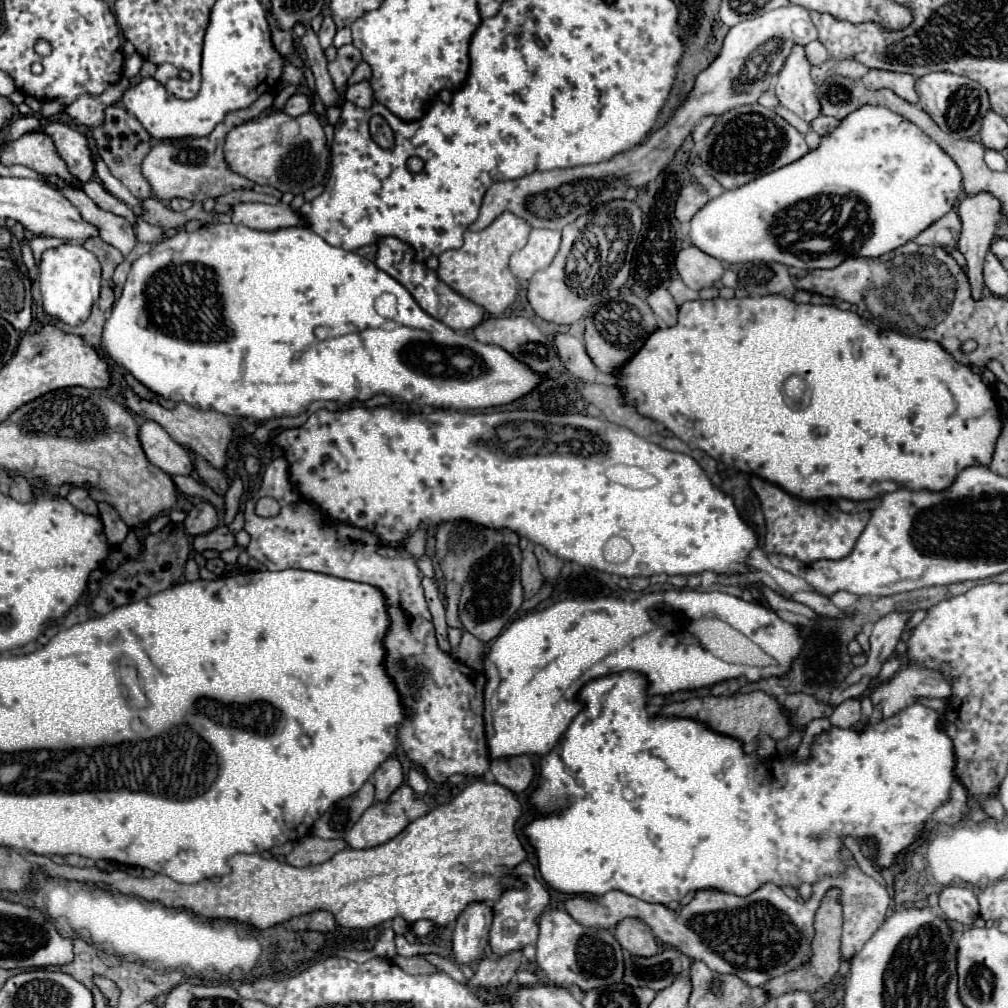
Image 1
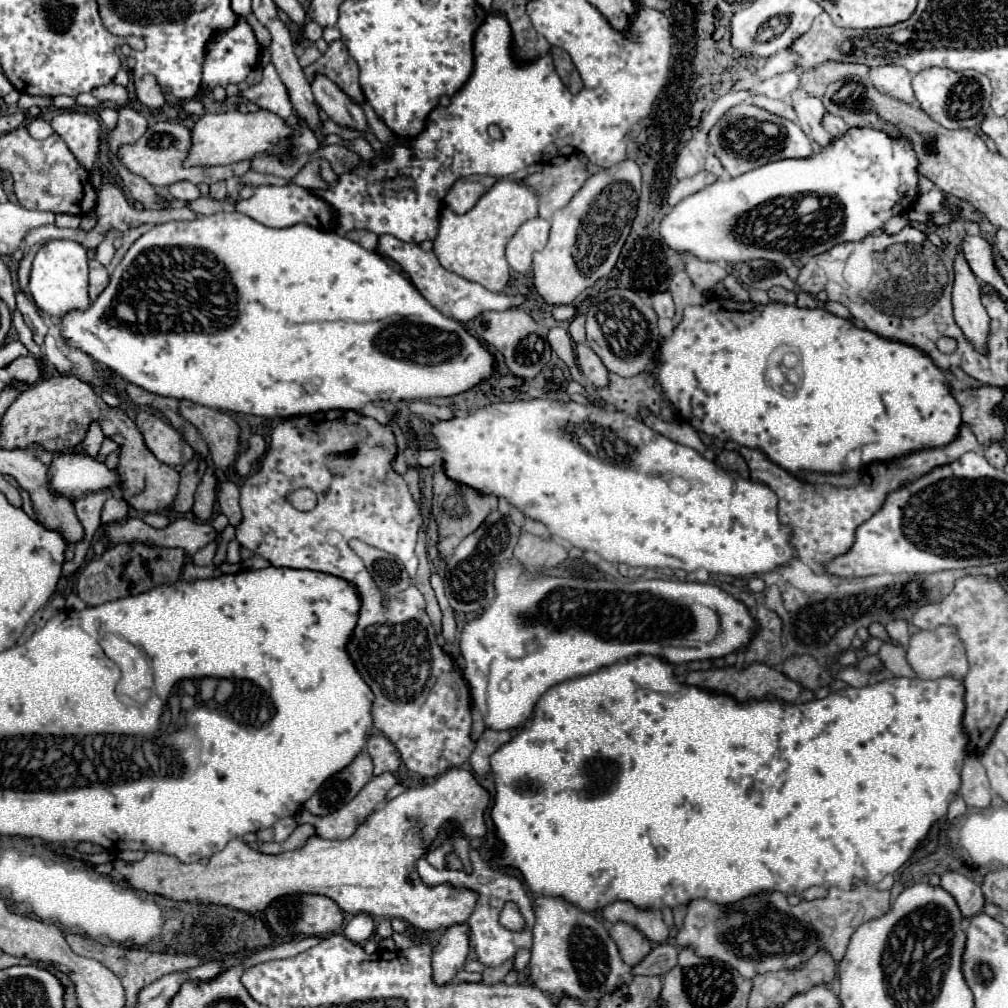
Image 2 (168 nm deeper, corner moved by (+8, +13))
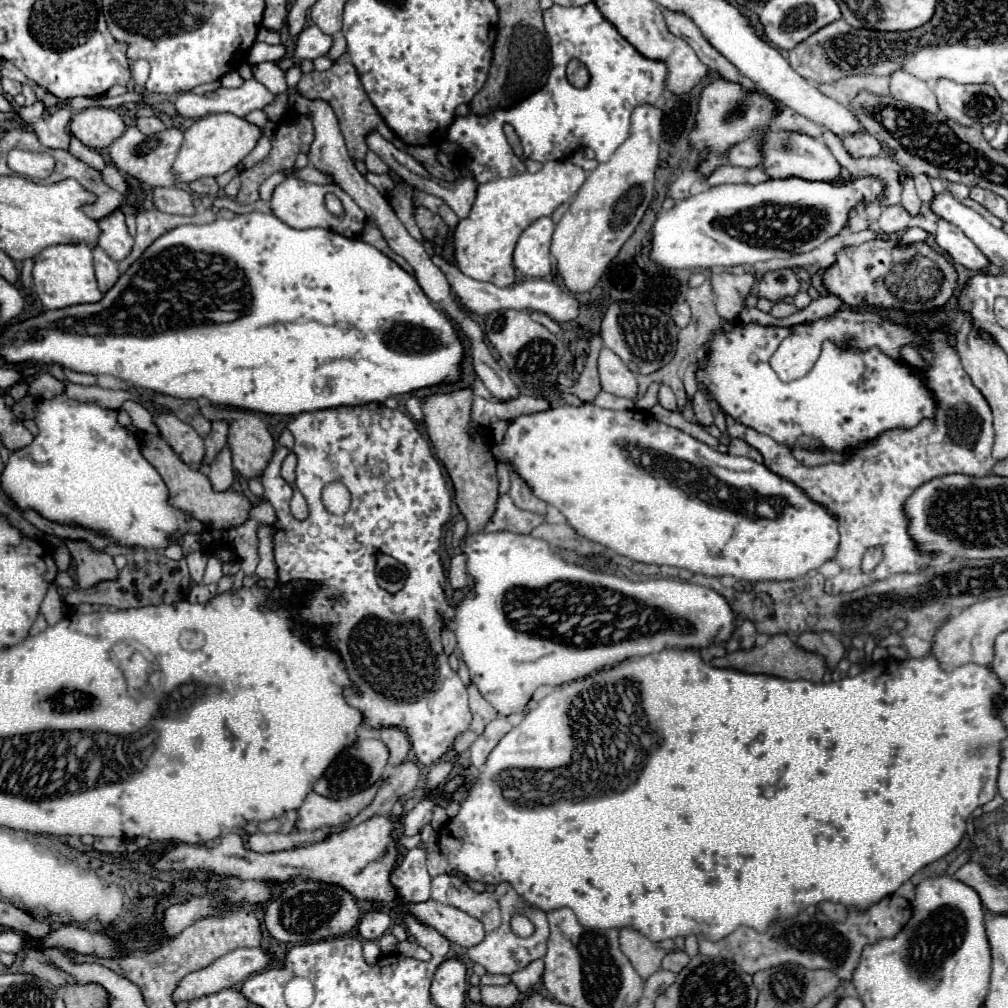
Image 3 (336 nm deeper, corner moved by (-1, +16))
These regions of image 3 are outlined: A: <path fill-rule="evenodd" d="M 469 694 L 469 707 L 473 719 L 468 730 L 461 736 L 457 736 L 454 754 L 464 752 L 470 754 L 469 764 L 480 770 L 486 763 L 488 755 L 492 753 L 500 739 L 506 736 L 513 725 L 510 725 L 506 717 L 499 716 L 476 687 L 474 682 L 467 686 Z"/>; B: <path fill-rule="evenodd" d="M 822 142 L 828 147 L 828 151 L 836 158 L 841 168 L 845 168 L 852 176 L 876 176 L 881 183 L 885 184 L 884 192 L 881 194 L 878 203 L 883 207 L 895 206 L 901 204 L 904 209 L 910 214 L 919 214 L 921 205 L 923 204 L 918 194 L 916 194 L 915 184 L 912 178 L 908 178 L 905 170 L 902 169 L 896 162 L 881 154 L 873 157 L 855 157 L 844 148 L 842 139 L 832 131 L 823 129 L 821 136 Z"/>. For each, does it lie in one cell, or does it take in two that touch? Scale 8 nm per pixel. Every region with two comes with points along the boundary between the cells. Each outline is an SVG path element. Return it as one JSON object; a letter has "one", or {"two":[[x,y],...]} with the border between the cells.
{"A":{"two":[[498,716],[485,726],[479,736],[468,747],[467,752]]},"B":{"two":[[907,177],[902,183],[901,203]]}}

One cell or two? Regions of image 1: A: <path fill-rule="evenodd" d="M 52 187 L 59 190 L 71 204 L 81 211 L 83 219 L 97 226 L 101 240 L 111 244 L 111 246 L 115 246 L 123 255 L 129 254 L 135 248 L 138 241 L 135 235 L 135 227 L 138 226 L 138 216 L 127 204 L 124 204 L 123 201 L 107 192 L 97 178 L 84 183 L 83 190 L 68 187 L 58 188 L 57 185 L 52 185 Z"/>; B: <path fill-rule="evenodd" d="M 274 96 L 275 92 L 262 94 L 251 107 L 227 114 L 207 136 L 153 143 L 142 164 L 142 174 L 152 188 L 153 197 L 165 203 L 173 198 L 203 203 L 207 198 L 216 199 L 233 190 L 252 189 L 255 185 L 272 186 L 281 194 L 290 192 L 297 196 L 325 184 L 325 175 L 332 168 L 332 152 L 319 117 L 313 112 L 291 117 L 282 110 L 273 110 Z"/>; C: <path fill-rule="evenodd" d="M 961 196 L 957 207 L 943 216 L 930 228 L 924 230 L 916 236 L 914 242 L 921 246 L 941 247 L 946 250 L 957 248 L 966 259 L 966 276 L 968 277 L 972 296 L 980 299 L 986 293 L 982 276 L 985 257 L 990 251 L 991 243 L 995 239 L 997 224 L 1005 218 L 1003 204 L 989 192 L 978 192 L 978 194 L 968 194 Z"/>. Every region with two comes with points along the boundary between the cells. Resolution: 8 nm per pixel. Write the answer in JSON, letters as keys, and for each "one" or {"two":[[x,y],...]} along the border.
{"A":{"two":[[83,189],[98,205],[112,213],[122,215],[134,227]]},"B":{"two":[[271,109],[236,125],[224,140],[223,155],[229,166],[256,184]]},"C":{"two":[[955,208],[961,222],[956,247]]}}

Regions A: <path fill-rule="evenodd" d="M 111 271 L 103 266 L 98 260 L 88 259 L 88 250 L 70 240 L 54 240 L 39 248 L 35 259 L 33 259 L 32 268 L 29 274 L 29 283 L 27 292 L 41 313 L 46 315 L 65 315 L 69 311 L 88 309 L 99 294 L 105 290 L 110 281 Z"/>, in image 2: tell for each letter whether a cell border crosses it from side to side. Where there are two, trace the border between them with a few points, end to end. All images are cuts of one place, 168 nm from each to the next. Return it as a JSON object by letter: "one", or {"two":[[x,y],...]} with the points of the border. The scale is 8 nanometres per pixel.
{"A":{"two":[[90,260],[87,264],[87,294],[92,301]]}}

